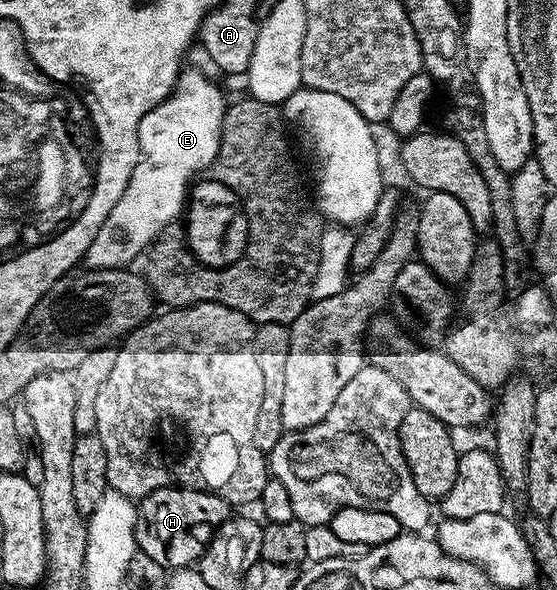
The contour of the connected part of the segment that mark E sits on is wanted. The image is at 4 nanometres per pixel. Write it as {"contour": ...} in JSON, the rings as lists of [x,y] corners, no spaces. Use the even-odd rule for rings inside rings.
{"contour":[[[196,68],[186,69],[178,77],[172,94],[139,120],[141,158],[123,196],[119,196],[119,204],[111,208],[111,216],[103,220],[103,228],[99,228],[87,248],[83,262],[88,269],[128,267],[133,264],[129,262],[142,253],[141,258],[156,239],[176,223],[180,214],[182,217],[191,183],[212,164],[219,152],[227,97],[213,81]]]}

